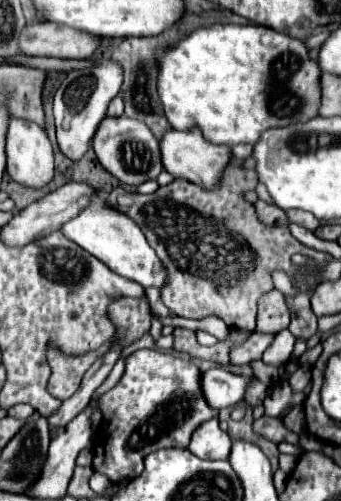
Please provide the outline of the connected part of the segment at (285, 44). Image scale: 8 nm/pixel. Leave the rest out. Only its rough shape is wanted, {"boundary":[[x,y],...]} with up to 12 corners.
{"boundary":[[256,25],[158,49],[170,125],[210,143],[318,117],[318,59]]}

